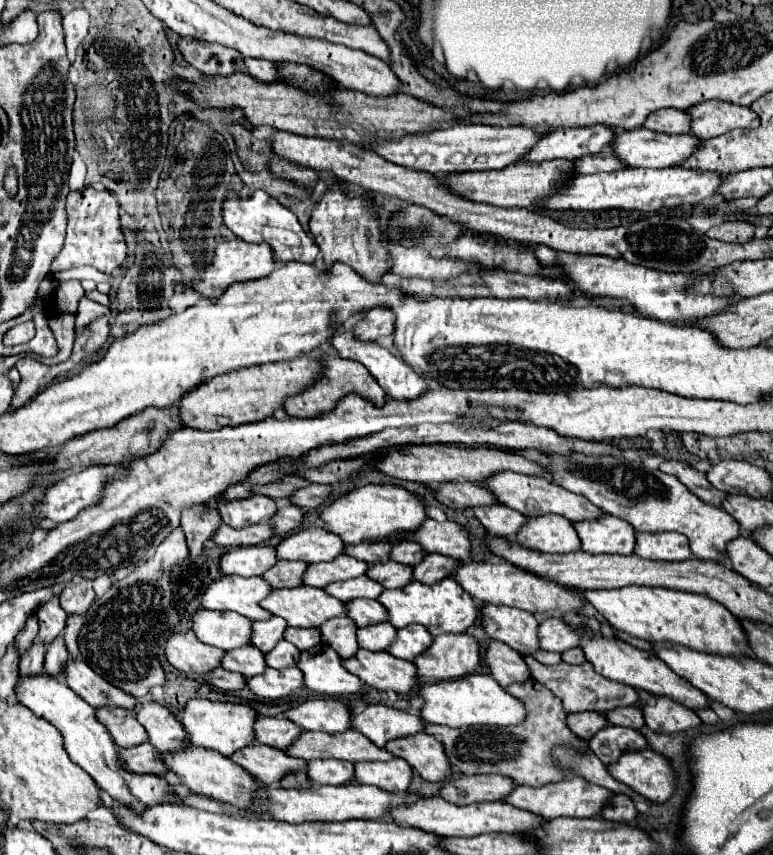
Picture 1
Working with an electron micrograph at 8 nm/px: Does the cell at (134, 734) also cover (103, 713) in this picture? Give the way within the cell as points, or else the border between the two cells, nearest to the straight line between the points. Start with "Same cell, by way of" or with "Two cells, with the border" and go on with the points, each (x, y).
Same cell, by way of (130, 734)

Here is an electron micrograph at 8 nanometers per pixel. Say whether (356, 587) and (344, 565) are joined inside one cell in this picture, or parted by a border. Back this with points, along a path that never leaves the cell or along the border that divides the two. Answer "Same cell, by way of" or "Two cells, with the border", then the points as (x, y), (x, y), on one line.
Two cells, with the border (324, 589), (333, 582), (342, 582), (345, 580), (350, 580), (351, 578), (358, 578), (359, 576), (367, 575)

